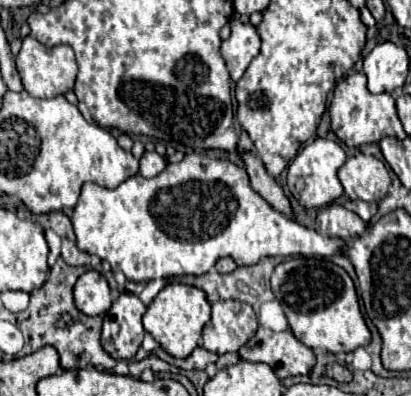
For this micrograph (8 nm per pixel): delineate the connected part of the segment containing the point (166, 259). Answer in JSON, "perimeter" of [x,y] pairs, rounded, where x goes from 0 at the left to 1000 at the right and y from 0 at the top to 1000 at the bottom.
{"perimeter":[[[479,386],[450,391],[450,402],[431,417],[411,412],[401,432],[372,452],[324,442],[285,477],[207,462],[173,558],[187,593],[187,624],[197,634],[241,644],[270,674],[294,679],[314,710],[338,715],[426,694],[494,694],[538,649],[567,649],[577,669],[620,669],[640,649],[659,644],[805,649],[839,619],[835,604],[786,598],[766,578],[752,578],[669,533],[630,487],[611,477],[601,432],[591,422],[562,412],[557,402],[509,402]]]}

